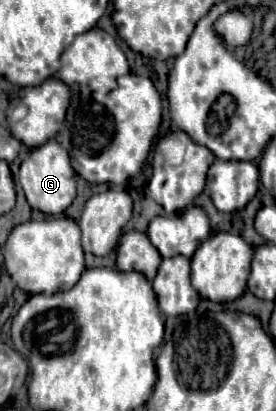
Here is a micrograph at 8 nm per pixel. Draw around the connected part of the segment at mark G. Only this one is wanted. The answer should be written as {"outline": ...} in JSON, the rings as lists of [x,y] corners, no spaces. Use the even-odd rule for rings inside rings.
{"outline":[[[56,140],[34,148],[30,156],[20,164],[20,184],[28,204],[44,214],[60,216],[76,198],[76,172],[70,166],[68,152]]]}

